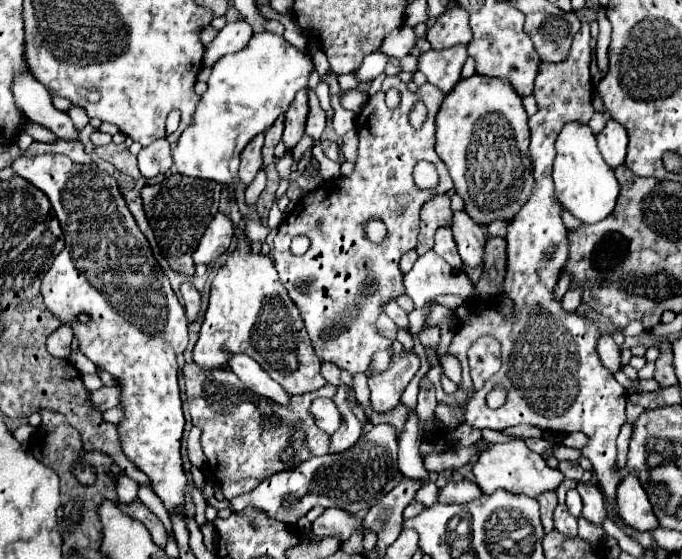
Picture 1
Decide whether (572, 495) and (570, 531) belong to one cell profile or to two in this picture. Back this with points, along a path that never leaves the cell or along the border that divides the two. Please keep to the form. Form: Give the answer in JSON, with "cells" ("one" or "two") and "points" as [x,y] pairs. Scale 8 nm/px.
{"cells":"two","points":[[565,504],[567,506],[567,509],[570,511],[570,514],[573,514],[575,517],[578,518]]}

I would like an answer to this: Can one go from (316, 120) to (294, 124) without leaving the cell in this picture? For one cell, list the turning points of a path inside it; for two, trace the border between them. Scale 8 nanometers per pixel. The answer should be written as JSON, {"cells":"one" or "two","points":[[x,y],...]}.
{"cells":"two","points":[[305,136],[306,122],[309,114],[308,90]]}

